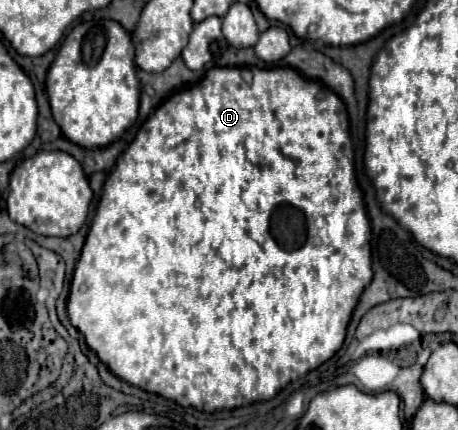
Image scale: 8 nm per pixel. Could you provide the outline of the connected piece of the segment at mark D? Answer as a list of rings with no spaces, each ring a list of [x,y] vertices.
[[[213,68],[201,84],[171,94],[151,114],[141,126],[137,140],[119,156],[113,172],[107,176],[81,258],[75,266],[67,296],[67,314],[71,324],[83,334],[87,346],[117,378],[185,408],[201,412],[233,410],[271,400],[291,380],[305,376],[337,354],[345,340],[351,312],[373,278],[369,240],[371,226],[353,172],[353,144],[343,100],[319,80],[301,78],[293,68]]]

